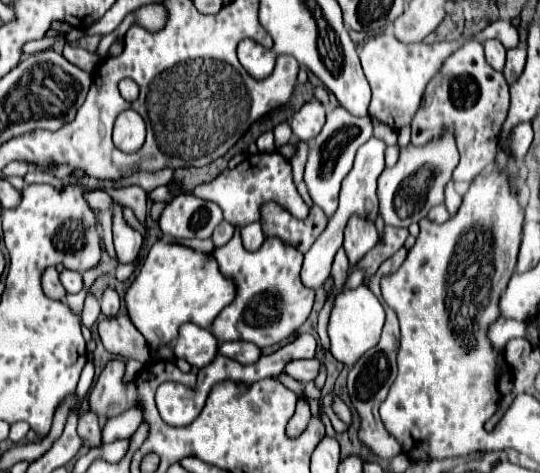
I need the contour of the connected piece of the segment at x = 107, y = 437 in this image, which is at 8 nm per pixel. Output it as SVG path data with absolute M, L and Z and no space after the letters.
M139 407L130 408L124 412L124 415L108 419L102 431L102 443L112 443L116 439L128 439L138 429L140 423L142 423L142 410Z

